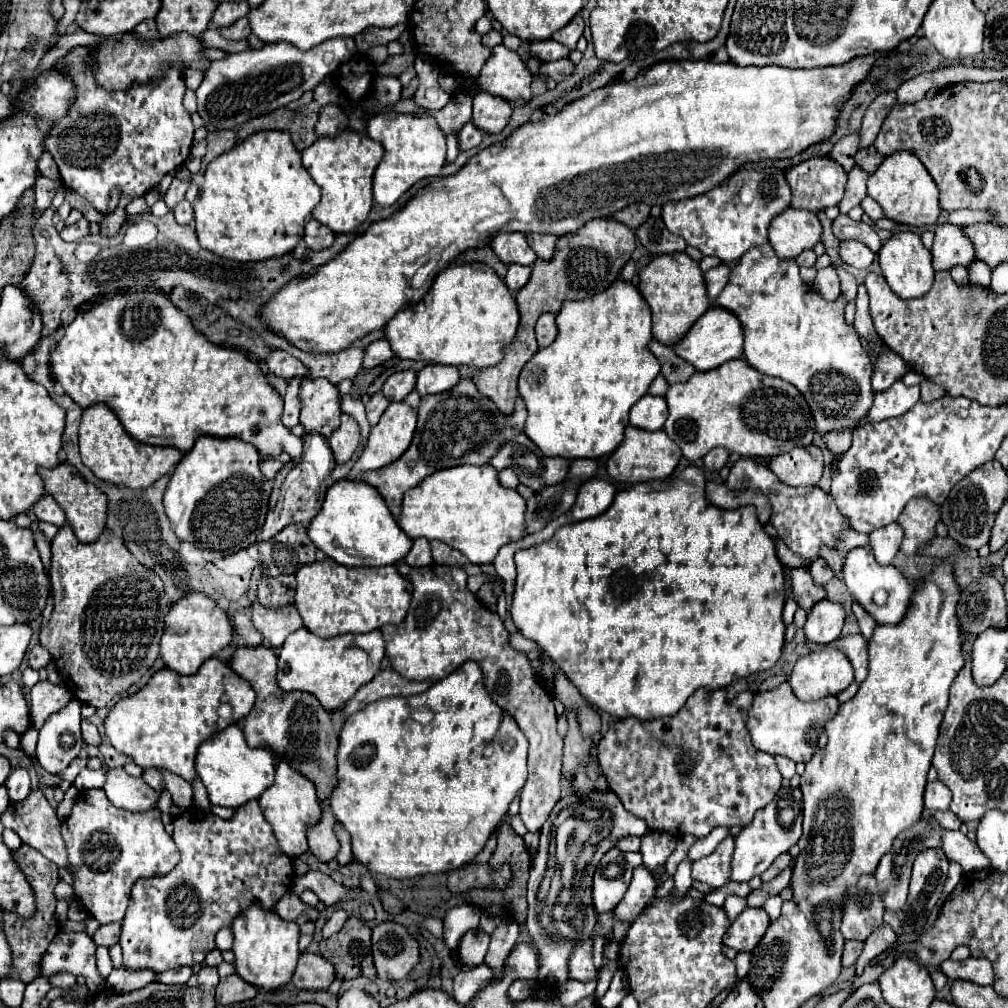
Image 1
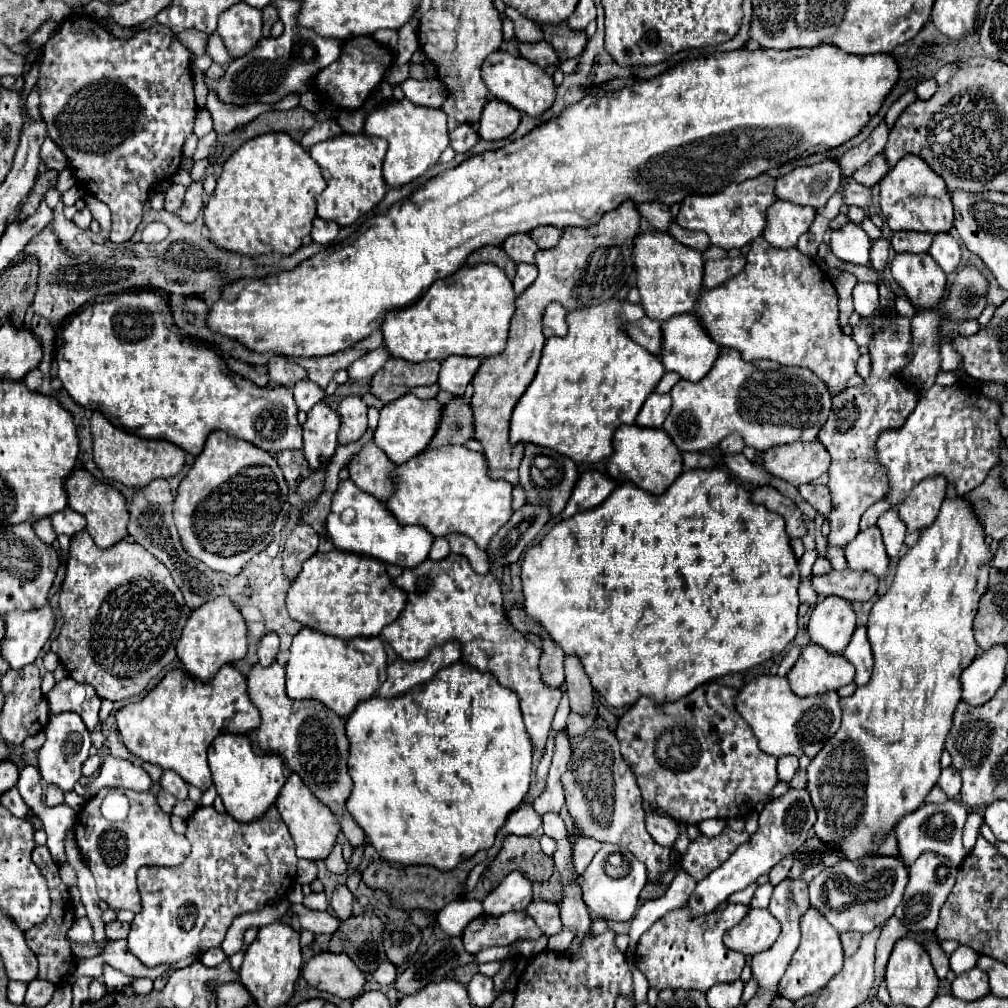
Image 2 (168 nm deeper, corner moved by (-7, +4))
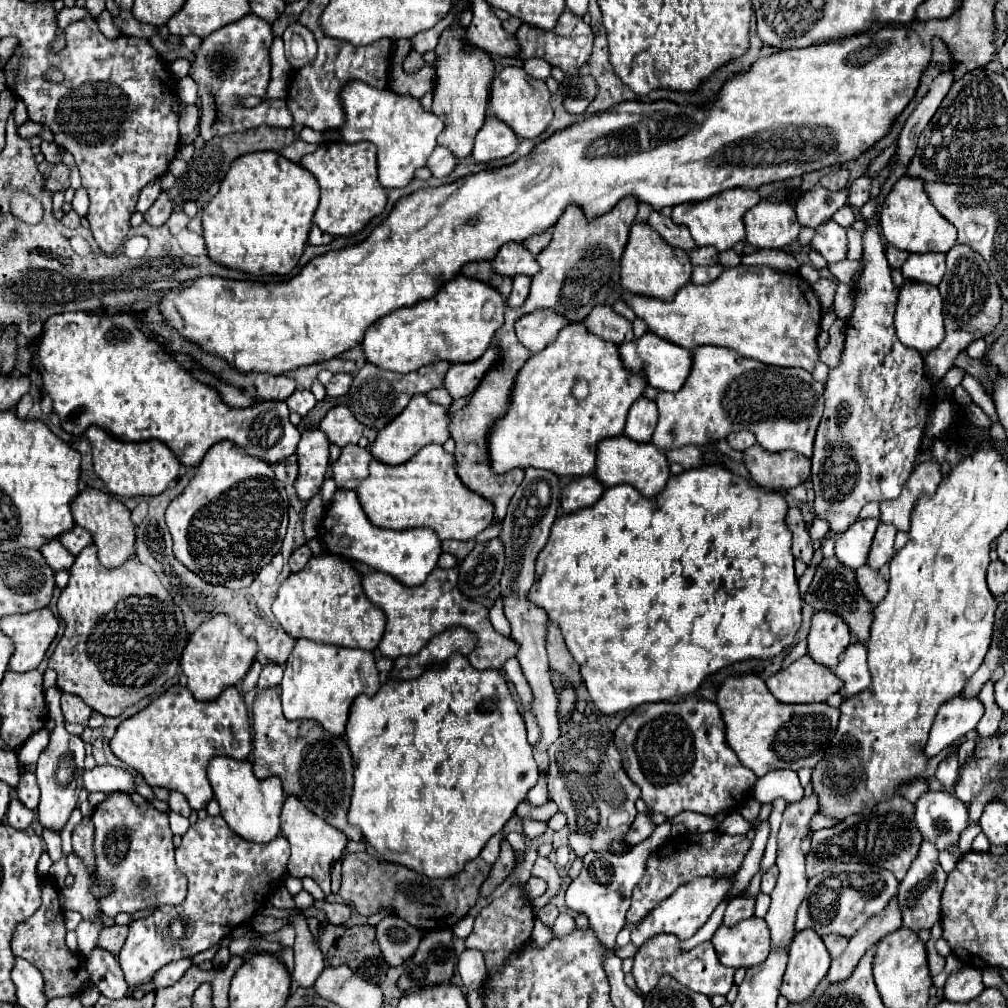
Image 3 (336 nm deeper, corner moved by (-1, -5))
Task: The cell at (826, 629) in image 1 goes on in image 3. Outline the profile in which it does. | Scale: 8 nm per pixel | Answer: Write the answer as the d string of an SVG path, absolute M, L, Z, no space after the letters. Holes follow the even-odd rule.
M816 611L812 615L810 633L808 633L808 655L828 667L834 669L838 665L838 657L850 645L850 629L838 615L830 615L830 611Z

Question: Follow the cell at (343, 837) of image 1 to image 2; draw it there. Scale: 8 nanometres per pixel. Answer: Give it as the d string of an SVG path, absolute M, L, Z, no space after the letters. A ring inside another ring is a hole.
M274 662L272 666L254 666L248 676L248 694L252 704L260 710L262 724L254 734L254 744L260 752L278 754L286 766L296 772L312 794L326 804L342 826L342 834L356 848L366 842L366 834L346 810L346 800L352 794L352 778L348 774L348 750L350 742L346 736L346 720L324 708L318 700L288 700L284 688L284 668Z

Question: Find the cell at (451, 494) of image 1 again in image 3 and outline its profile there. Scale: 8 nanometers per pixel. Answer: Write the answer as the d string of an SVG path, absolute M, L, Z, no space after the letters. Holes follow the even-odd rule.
M428 445L414 459L400 467L388 467L378 459L370 463L370 475L356 489L362 509L368 519L382 529L412 529L430 527L440 541L476 539L494 519L494 505L482 495L470 491L462 479L458 479L458 467L454 455L446 453L442 445Z

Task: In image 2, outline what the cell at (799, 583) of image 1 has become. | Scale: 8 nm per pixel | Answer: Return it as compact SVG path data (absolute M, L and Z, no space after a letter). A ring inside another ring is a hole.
M832 572L826 576L814 576L812 586L820 596L840 596L848 602L868 602L878 592L878 578L872 572Z

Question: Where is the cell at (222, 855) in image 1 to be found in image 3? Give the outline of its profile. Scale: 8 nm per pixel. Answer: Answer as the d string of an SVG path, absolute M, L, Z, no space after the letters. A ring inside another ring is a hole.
M206 817L204 821L198 819L194 825L190 825L190 829L182 835L182 845L176 849L176 867L188 881L186 899L178 905L160 905L148 917L130 923L128 939L120 951L120 967L124 971L126 983L150 983L154 973L164 965L206 951L228 937L234 927L252 921L260 905L270 899L274 887L278 887L286 879L288 857L290 845L282 835L278 835L270 843L250 843L234 835L222 817Z

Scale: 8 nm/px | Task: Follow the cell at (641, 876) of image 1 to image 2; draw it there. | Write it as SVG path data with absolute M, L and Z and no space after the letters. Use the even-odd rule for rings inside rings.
M596 726L594 730L588 730L580 742L572 744L572 760L560 782L564 786L566 806L576 834L594 838L598 842L626 846L636 858L646 864L648 882L656 884L660 874L670 868L672 850L658 846L646 832L640 788L628 762L620 754L614 732L606 726Z

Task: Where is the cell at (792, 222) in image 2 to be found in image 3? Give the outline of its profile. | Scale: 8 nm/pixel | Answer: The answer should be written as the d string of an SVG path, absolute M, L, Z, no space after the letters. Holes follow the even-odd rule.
M764 199L744 213L744 225L746 225L746 241L758 249L782 249L782 247L790 245L792 241L796 241L798 233L802 229L802 227L798 227L796 211L790 201L770 203Z

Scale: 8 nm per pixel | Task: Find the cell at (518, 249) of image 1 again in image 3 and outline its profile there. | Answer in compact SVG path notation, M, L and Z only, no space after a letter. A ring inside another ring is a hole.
M506 243L496 259L492 261L492 267L496 273L500 275L508 275L508 277L516 277L516 275L528 275L534 277L540 267L536 263L536 259L520 245L520 243Z

